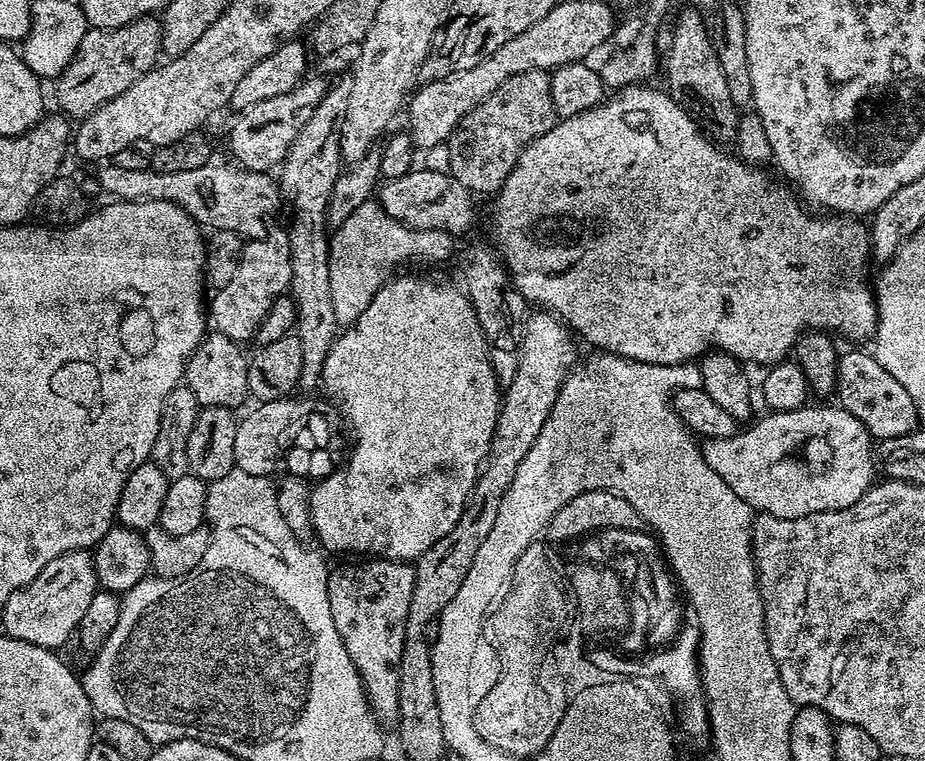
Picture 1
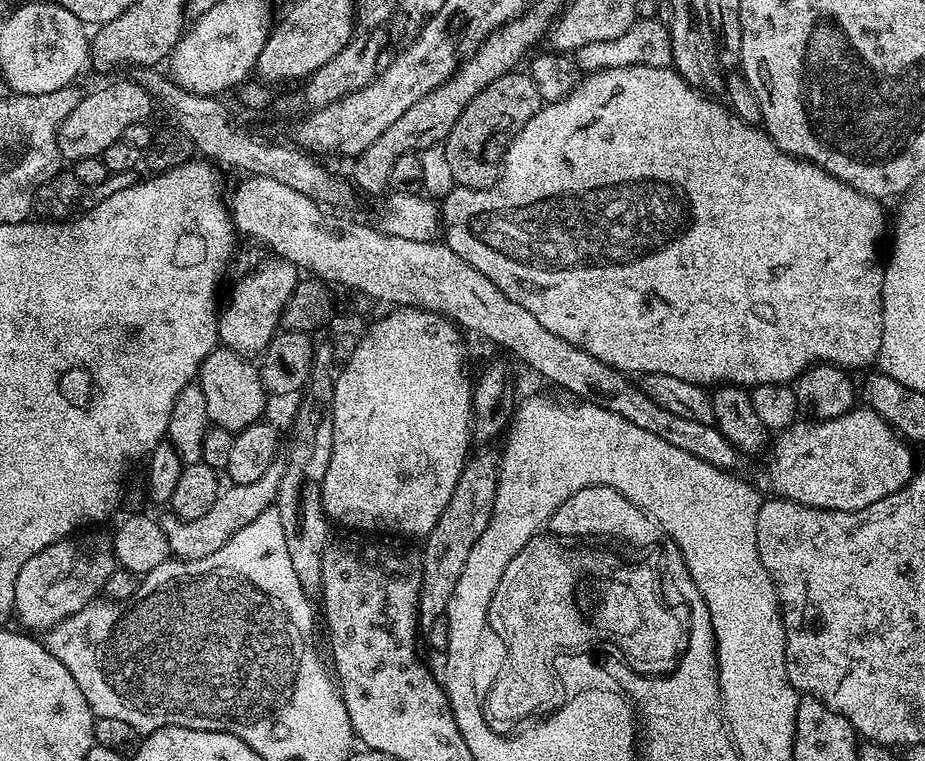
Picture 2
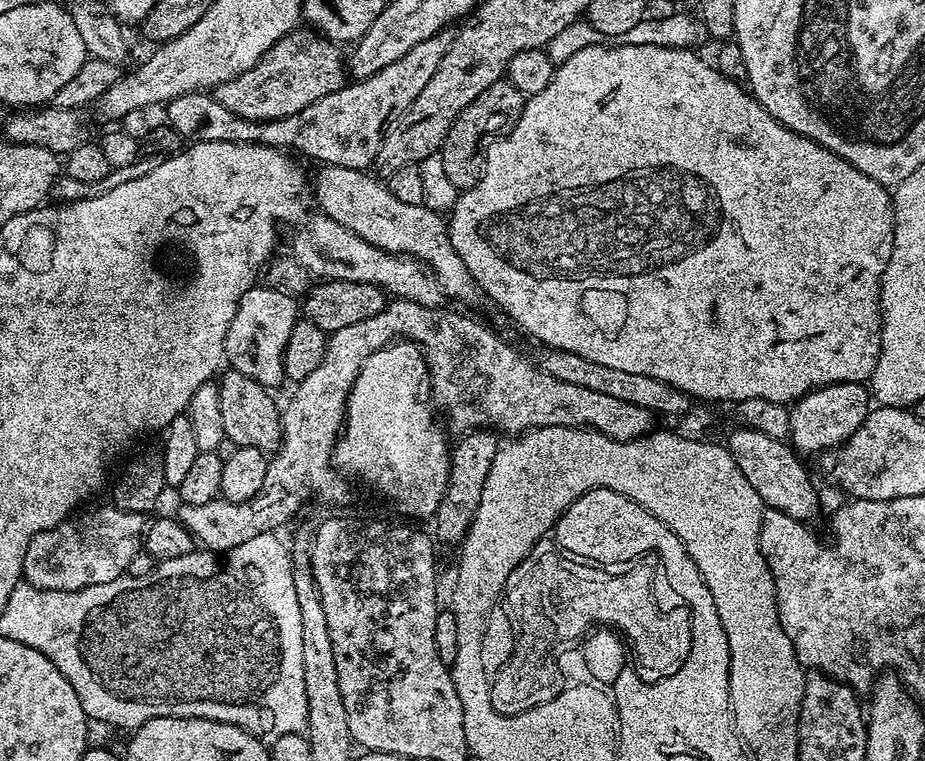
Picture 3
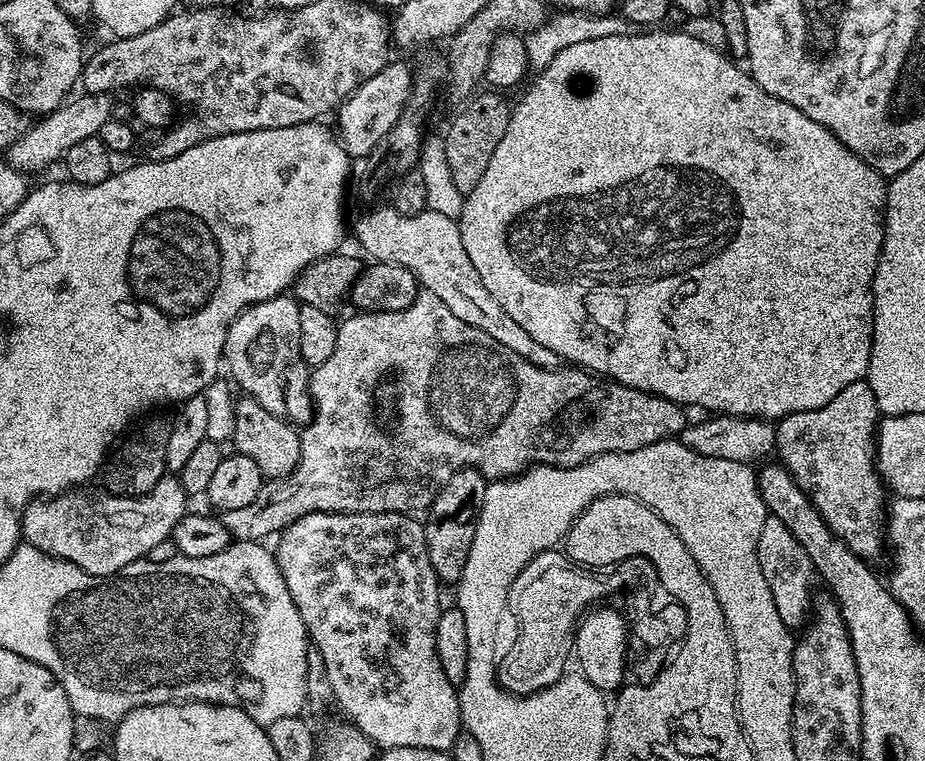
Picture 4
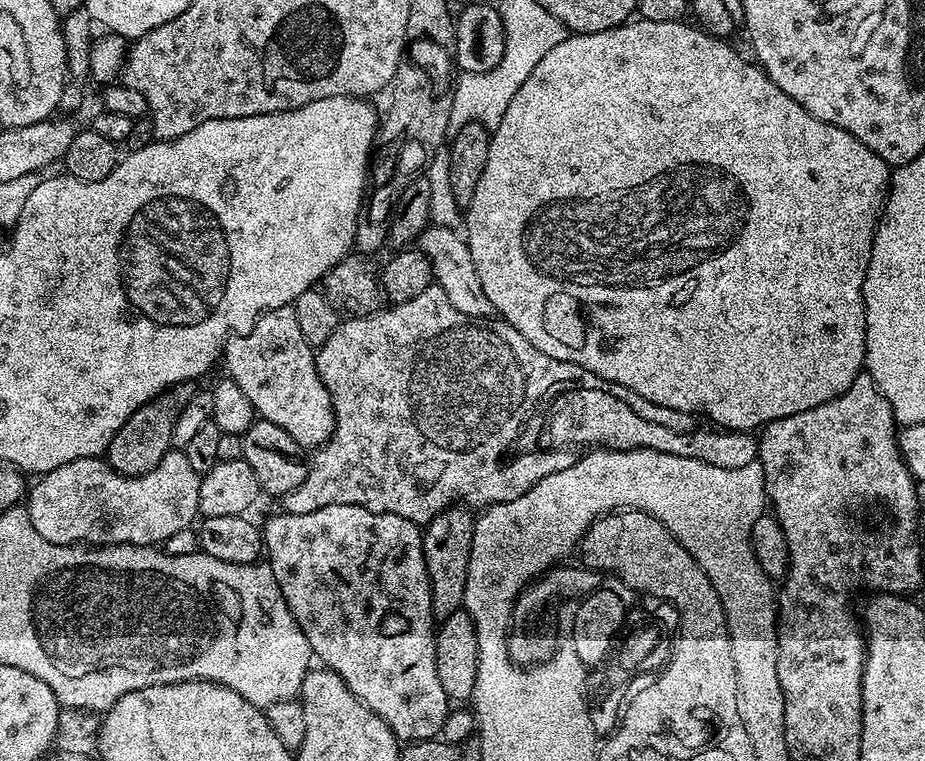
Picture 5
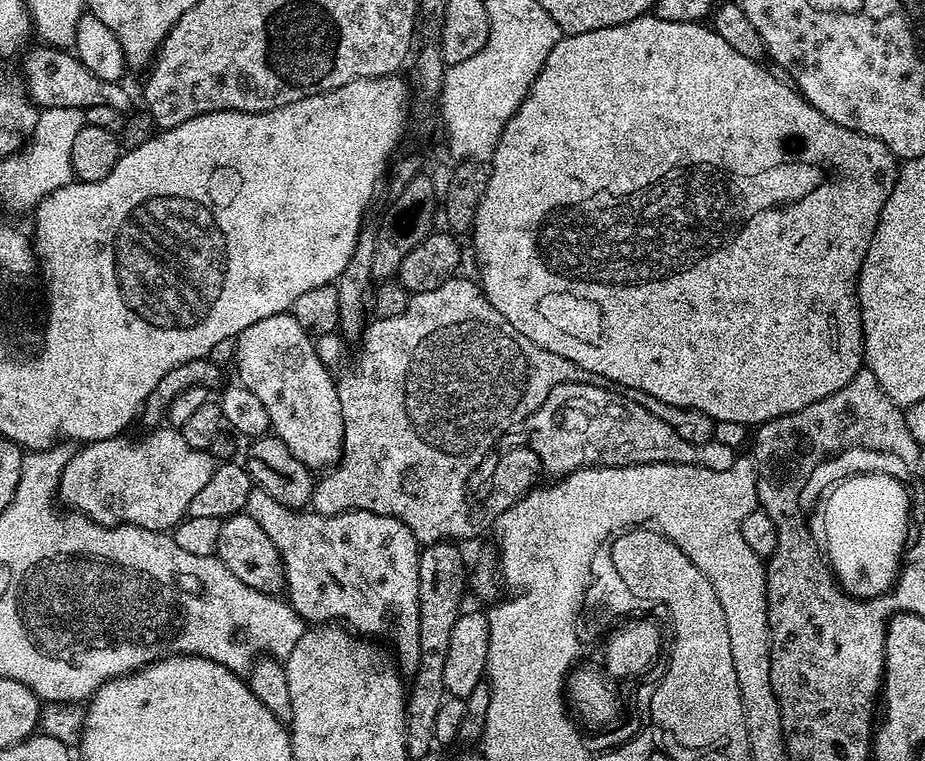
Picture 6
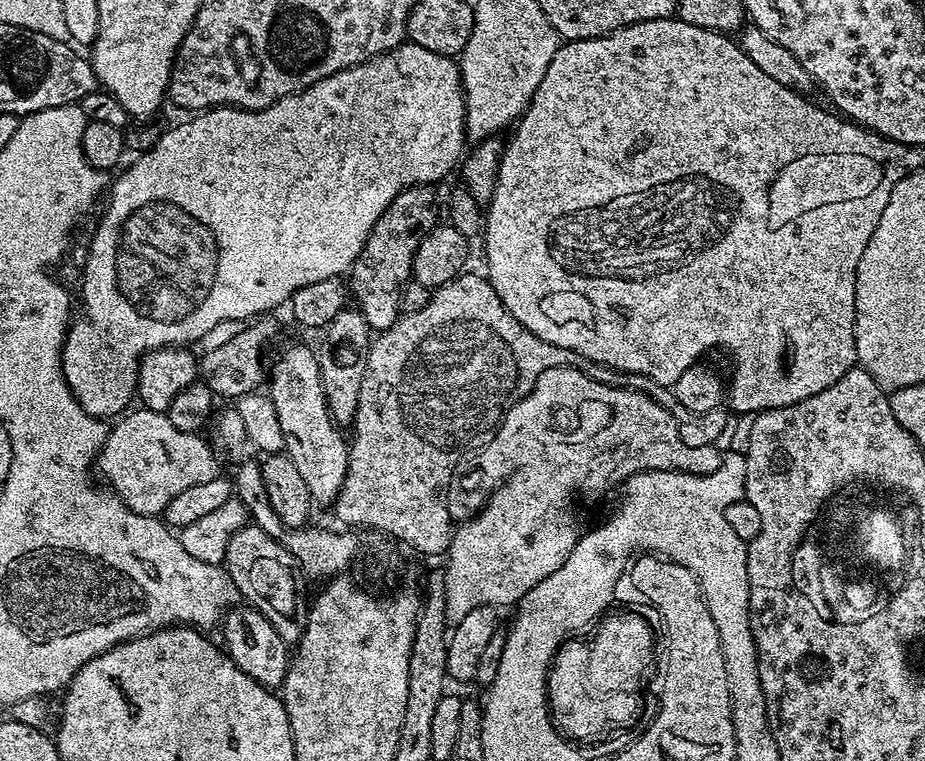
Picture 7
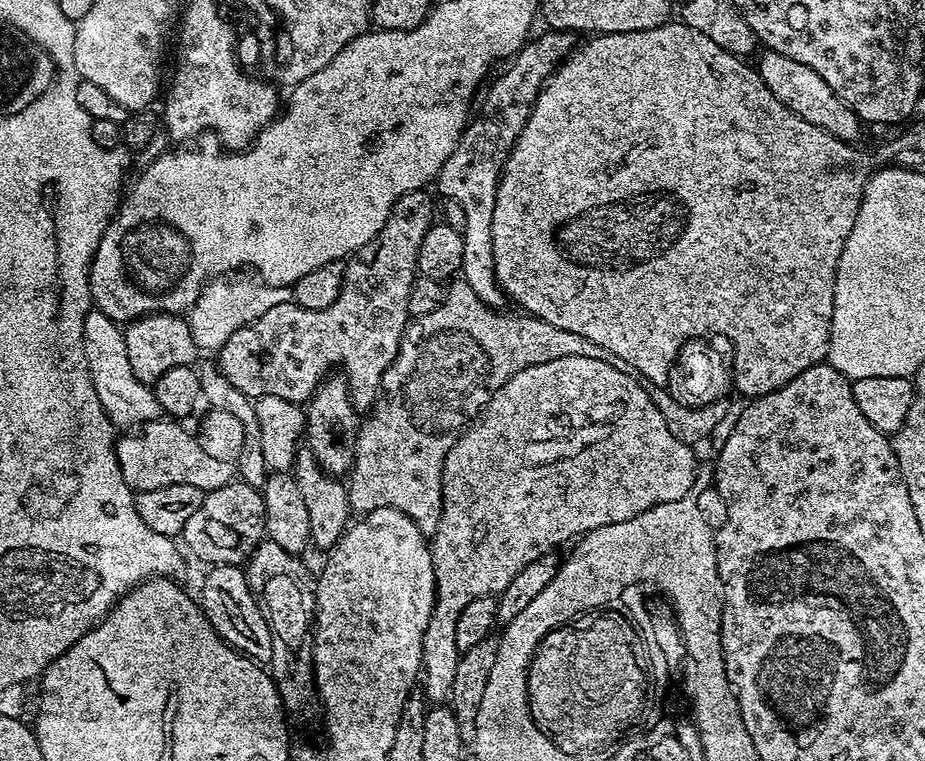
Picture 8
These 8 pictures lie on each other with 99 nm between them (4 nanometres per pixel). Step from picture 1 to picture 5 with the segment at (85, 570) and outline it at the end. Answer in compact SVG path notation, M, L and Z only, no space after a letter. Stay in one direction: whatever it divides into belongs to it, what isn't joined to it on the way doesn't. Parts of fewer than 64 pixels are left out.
M169 450L154 470L141 476L118 474L107 459L98 456L78 458L43 473L37 479L40 481L27 489L26 507L32 525L46 542L160 546L170 534L193 527L198 516L200 478L184 450Z

